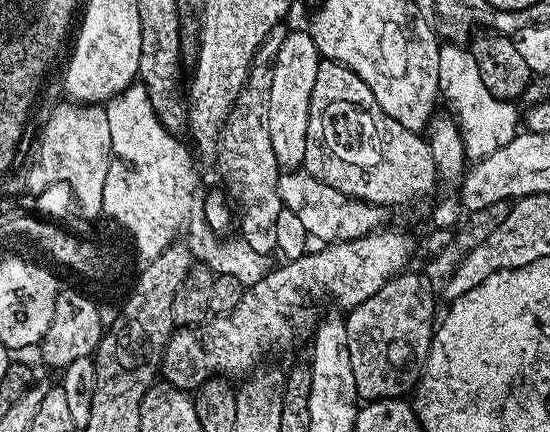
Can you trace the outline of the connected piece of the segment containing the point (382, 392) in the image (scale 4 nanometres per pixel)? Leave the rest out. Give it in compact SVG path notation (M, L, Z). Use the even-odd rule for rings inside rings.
M402 272L395 275L380 288L380 292L372 295L372 304L368 306L358 305L347 313L346 323L350 325L350 334L348 336L348 350L350 354L350 363L356 383L356 390L359 399L363 401L374 401L382 398L401 397L402 389L406 390L417 381L417 373L412 369L402 366L400 362L424 362L431 350L431 340L434 338L436 329L436 302L434 300L434 288L430 279L422 274L408 274ZM370 330L374 332L376 340L370 339ZM381 341L392 342L390 349L381 347Z

